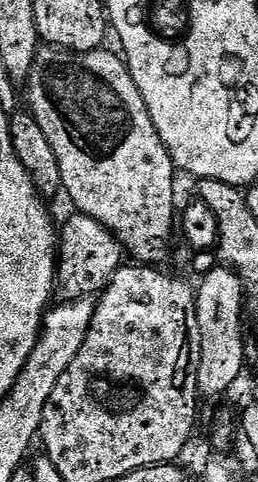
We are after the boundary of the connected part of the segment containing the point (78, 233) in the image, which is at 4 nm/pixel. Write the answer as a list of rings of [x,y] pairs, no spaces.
[[[71,213],[57,231],[57,295],[60,300],[98,296],[120,267],[124,266],[125,252],[115,235],[93,217]]]

